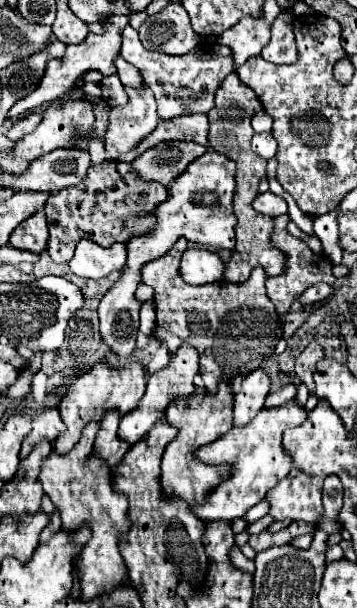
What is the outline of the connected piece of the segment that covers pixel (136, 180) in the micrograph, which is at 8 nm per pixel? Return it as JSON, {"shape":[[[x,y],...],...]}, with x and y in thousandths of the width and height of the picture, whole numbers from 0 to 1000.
{"shape":[[[289,266],[255,273],[227,306],[199,306],[137,322],[126,336],[137,365],[132,414],[148,431],[182,434],[204,424],[204,411],[221,395],[255,395],[283,405],[361,398],[373,388],[395,388],[412,375],[434,372],[434,345],[468,326],[468,306],[401,296],[361,266]]]}

